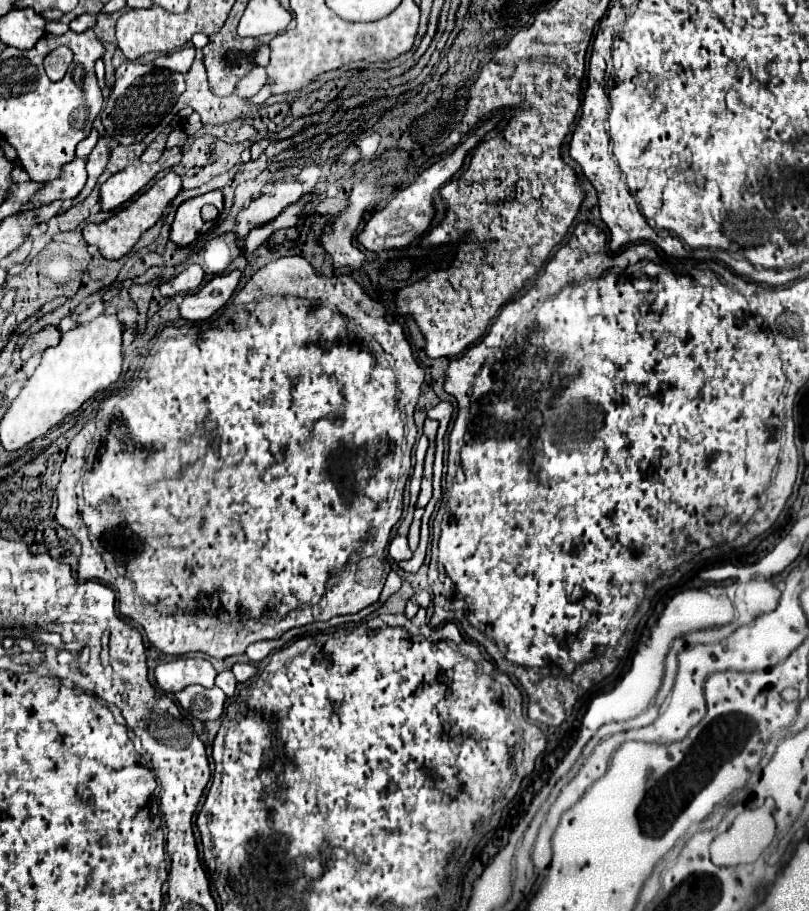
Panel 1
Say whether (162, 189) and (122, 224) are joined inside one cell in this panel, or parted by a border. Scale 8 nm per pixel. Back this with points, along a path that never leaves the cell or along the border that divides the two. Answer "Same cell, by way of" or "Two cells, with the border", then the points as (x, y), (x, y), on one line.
Same cell, by way of (142, 203)

